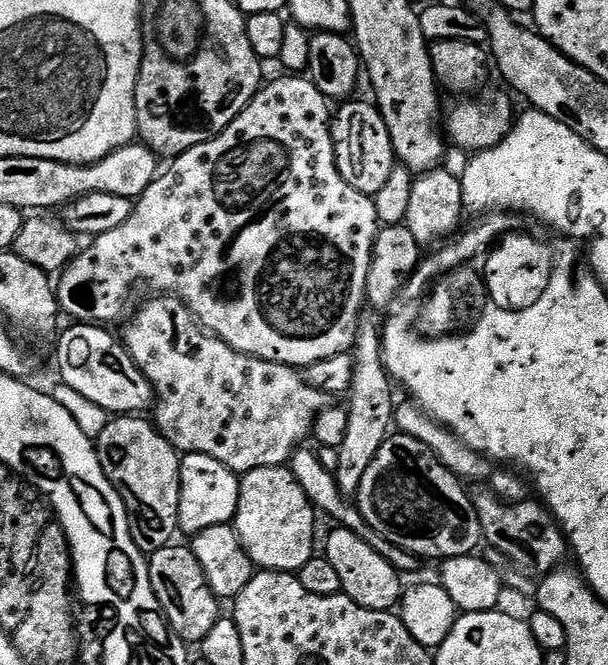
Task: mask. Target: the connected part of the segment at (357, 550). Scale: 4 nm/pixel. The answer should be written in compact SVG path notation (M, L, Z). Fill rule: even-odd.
M341 526L336 530L328 536L326 555L330 566L334 566L334 571L338 573L338 578L342 578L341 593L366 610L392 612L402 599L401 573L386 558L382 558L377 550L371 549L362 538L358 538L356 533Z

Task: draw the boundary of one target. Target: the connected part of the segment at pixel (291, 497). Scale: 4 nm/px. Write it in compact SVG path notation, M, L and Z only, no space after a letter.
M288 466L259 468L243 473L234 527L246 554L257 569L289 574L299 573L300 568L306 566L306 562L310 562L310 558L317 551L316 517L318 517L316 508L303 493Z

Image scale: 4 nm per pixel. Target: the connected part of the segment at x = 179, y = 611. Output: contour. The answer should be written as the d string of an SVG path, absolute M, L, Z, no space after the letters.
M169 546L160 548L147 557L150 586L160 603L168 626L189 646L199 645L200 641L214 630L214 626L222 619L221 601L210 590L206 582L206 574L192 553L191 547L176 548Z

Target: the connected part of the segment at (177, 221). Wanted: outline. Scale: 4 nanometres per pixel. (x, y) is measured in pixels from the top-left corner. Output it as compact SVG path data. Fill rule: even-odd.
M280 74L277 80L263 85L246 107L226 126L226 130L218 133L213 140L202 142L182 155L175 157L168 169L161 171L152 185L135 201L130 218L122 222L122 226L110 230L110 234L102 234L91 241L92 244L76 253L75 258L59 273L58 283L54 291L60 301L60 311L76 322L97 326L112 326L112 323L127 310L128 304L124 296L128 296L136 288L136 280L145 284L156 294L171 294L185 304L189 312L196 317L201 328L211 335L217 336L234 350L247 356L253 356L275 364L289 364L291 368L303 370L309 364L322 362L326 358L334 358L338 354L348 352L356 342L356 331L362 319L360 311L366 308L366 282L370 274L372 247L376 241L376 233L382 225L378 218L376 201L371 196L362 194L342 178L336 161L336 151L332 141L332 125L330 123L330 101L323 96L304 74Z

